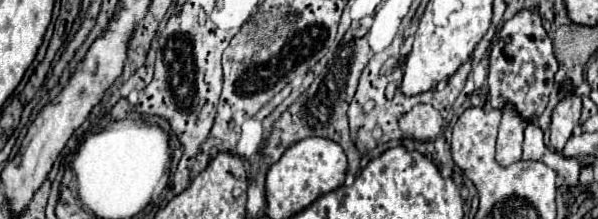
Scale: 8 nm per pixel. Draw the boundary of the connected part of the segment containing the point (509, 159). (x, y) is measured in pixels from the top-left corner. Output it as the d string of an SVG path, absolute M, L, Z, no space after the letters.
M511 107L503 109L503 119L499 125L499 139L497 139L497 163L509 167L521 161L521 147L523 147L523 131L527 121L521 119Z

